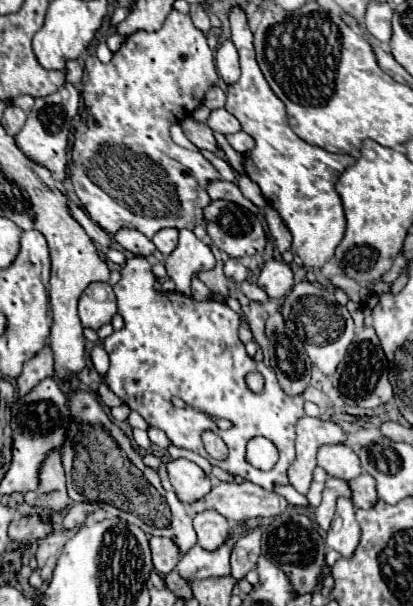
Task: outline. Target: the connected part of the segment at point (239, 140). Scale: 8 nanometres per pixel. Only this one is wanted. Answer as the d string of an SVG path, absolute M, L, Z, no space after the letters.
M238 131L238 133L230 133L230 135L226 135L226 141L238 151L238 153L248 153L252 147L254 147L254 139L248 135L248 133L244 133L244 131Z

